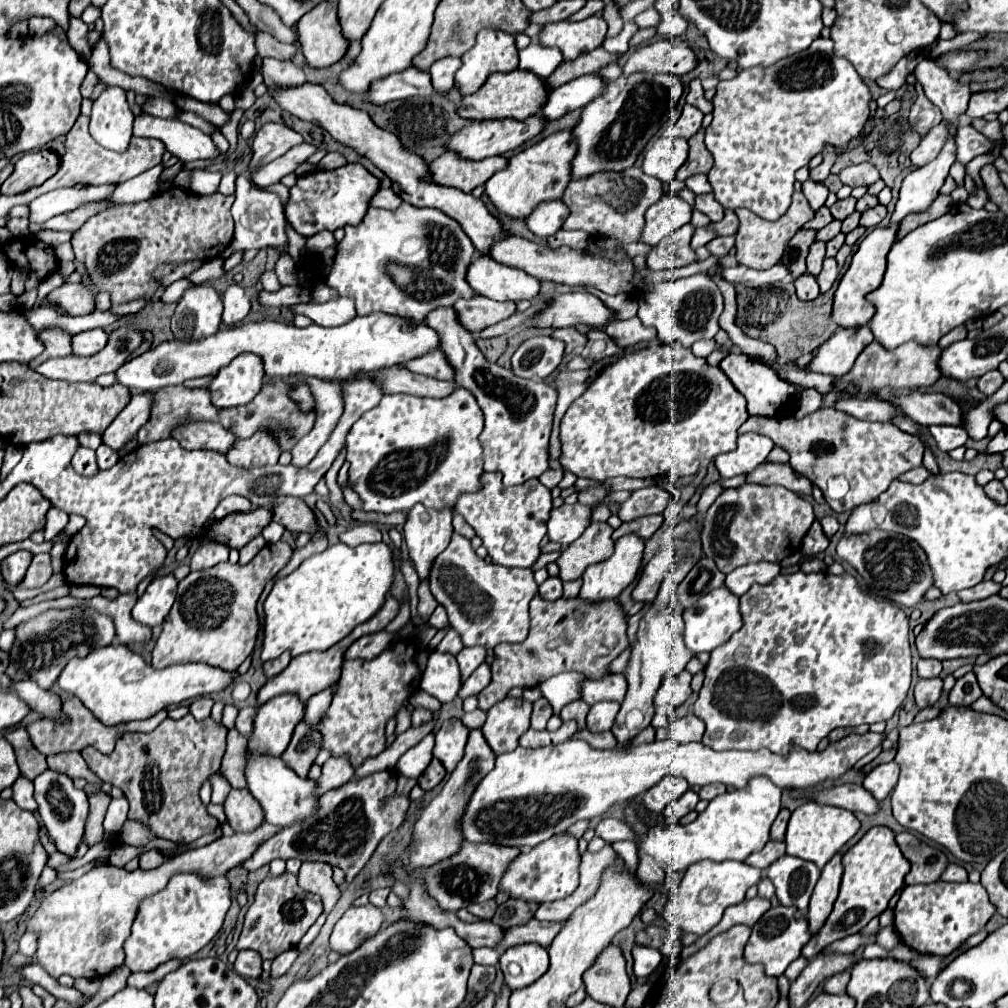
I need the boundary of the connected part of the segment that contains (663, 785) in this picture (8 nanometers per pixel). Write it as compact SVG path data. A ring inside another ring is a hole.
M669 775L661 783L653 785L649 791L645 791L643 803L649 811L663 813L667 809L667 805L671 805L675 799L679 799L687 789L689 789L689 785L683 777Z

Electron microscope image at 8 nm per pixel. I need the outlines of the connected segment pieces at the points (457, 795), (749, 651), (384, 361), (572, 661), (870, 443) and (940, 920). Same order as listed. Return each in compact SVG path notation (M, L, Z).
M473 729L469 733L469 741L465 745L463 759L457 763L455 771L449 775L449 781L445 783L441 793L423 809L419 821L415 823L415 829L413 829L415 849L411 853L413 867L433 865L433 863L457 853L459 843L461 843L461 835L457 833L457 817L461 817L461 813L465 811L465 801L469 801L469 793L473 793L477 781L481 781L481 777L485 777L485 773L489 773L493 769L493 765L495 765L495 755L491 753L489 745L485 745L485 737L483 737L481 729Z
M797 571L793 575L777 575L775 581L767 585L755 583L745 595L741 595L741 617L743 629L737 631L727 643L711 651L711 659L705 667L705 683L699 691L697 701L693 703L691 711L705 721L707 731L703 737L703 745L709 745L717 751L729 749L769 749L773 753L787 753L789 745L795 743L797 747L815 751L819 741L827 737L837 727L857 727L861 723L877 723L887 721L893 717L897 707L905 701L909 685L911 685L911 649L909 649L909 619L905 611L889 601L875 601L873 597L865 595L851 575L831 575L831 573L803 573Z
M371 313L365 317L355 317L353 321L339 327L309 325L299 329L295 325L259 321L243 323L233 329L219 331L201 341L163 341L153 349L147 349L139 357L125 361L117 371L117 383L137 389L151 391L167 385L181 385L187 379L217 373L221 367L229 365L241 353L255 353L263 359L267 375L315 375L321 379L347 381L357 371L377 371L391 365L401 365L421 355L439 349L439 335L425 321L415 321L409 317L395 317L389 313Z
M537 593L531 599L529 637L523 643L501 643L495 647L495 661L491 663L493 679L479 693L479 707L487 711L503 701L511 687L535 687L563 671L577 671L597 681L609 675L611 661L627 645L627 613L619 599L605 599L591 605L581 597L547 601Z
M819 409L801 421L793 417L777 419L753 415L739 427L739 435L749 431L761 433L775 445L783 447L791 455L789 465L797 473L809 477L823 491L827 489L827 479L845 475L849 481L849 493L841 501L827 501L837 513L851 511L861 503L877 499L883 491L887 491L893 479L909 469L919 467L925 453L925 443L917 435L905 433L893 423L863 421L837 409Z
M937 881L929 885L907 885L895 905L895 929L903 943L925 955L949 955L969 935L981 931L995 913L983 885Z

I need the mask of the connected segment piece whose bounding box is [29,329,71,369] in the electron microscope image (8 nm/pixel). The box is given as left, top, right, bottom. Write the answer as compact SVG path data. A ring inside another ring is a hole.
M45 329L45 331L39 331L39 333L41 333L41 341L45 341L45 351L41 353L41 357L37 357L37 361L29 363L31 369L37 369L43 361L47 361L51 357L65 357L65 355L69 355L71 335L67 331Z

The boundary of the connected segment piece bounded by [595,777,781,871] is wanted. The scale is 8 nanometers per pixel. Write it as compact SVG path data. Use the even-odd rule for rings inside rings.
M755 777L747 789L727 791L721 797L715 797L699 817L689 825L663 825L649 827L649 833L637 835L627 823L617 819L603 819L595 827L595 835L605 841L625 841L631 839L637 847L651 855L661 867L673 871L685 871L689 865L709 859L709 861L745 861L753 851L761 851L769 839L769 829L781 809L781 789L773 785L767 777Z

